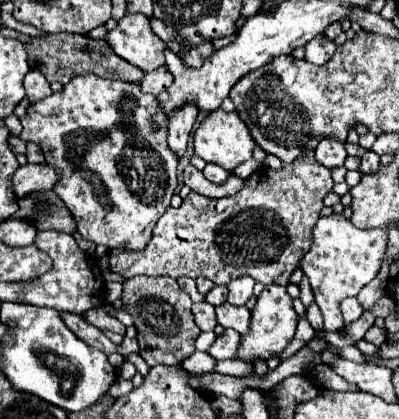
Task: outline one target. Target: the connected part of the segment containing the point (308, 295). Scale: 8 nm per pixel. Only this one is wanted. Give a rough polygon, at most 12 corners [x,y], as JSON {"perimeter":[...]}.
{"perimeter":[[306,275],[299,283],[300,300],[305,309],[314,301]]}

